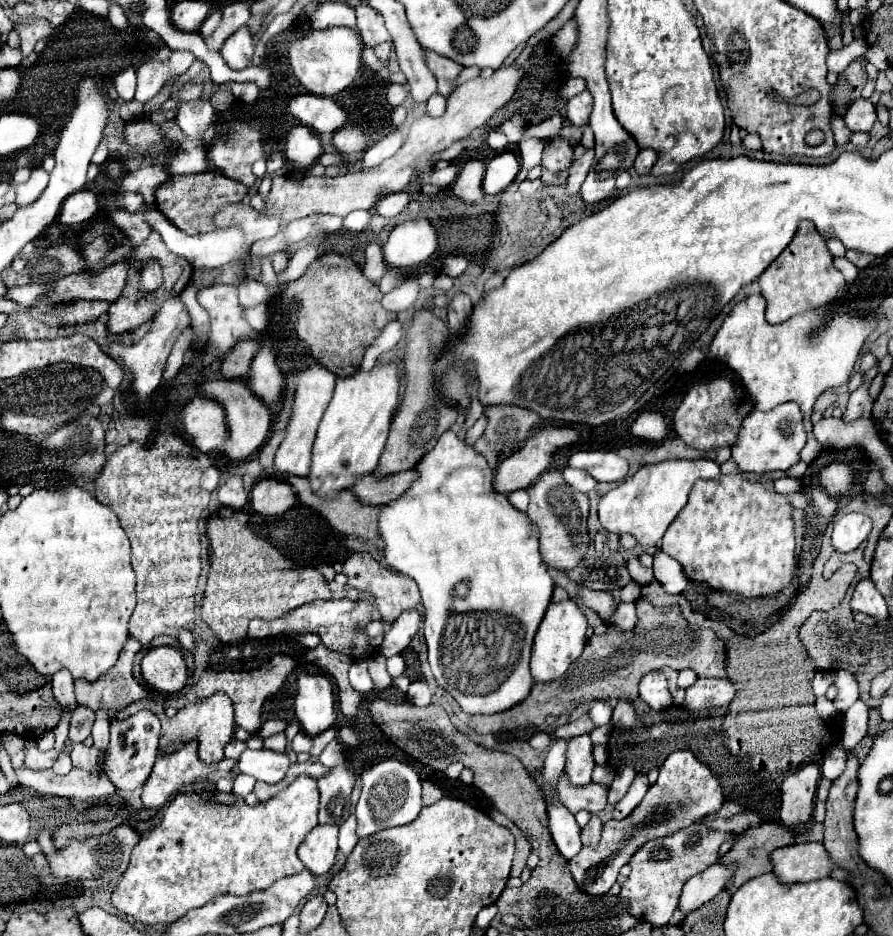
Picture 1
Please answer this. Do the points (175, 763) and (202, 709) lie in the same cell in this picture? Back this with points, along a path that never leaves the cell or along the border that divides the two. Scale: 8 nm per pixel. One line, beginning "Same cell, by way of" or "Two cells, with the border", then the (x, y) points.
Two cells, with the border (158, 753), (169, 755), (182, 750), (190, 741), (196, 741), (198, 743), (199, 758), (205, 764), (214, 764), (224, 760), (224, 758)

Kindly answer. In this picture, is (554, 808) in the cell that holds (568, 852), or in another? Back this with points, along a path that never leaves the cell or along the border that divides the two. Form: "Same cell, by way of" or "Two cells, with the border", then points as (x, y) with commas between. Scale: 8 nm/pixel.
Same cell, by way of (567, 851)

